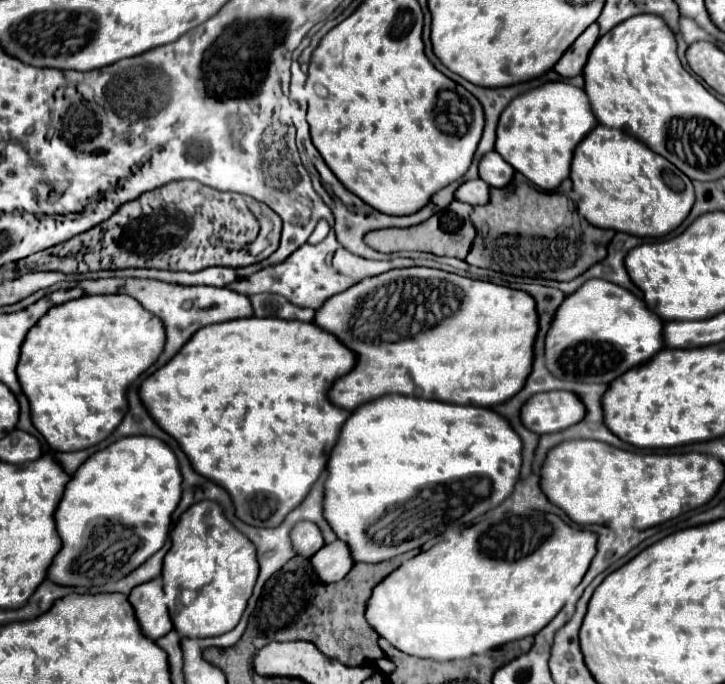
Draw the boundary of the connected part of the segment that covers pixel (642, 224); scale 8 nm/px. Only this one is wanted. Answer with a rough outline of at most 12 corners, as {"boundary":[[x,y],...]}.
{"boundary":[[597,124],[571,162],[597,228],[665,236],[691,180],[641,140]]}

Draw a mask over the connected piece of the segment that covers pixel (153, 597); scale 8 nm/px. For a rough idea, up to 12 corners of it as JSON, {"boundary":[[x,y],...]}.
{"boundary":[[161,578],[135,586],[129,602],[141,632],[157,640],[173,630]]}

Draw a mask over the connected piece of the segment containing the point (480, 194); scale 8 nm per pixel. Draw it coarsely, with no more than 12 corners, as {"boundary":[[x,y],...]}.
{"boundary":[[481,178],[463,182],[455,198],[471,206],[489,202]]}

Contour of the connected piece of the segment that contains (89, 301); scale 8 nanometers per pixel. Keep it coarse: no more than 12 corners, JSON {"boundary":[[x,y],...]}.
{"boundary":[[125,294],[51,308],[17,378],[57,452],[103,442],[161,354]]}

